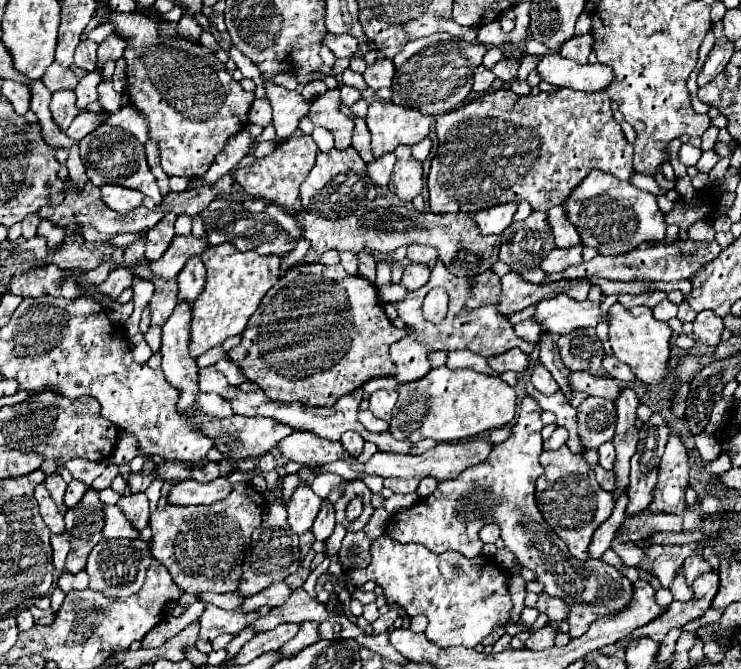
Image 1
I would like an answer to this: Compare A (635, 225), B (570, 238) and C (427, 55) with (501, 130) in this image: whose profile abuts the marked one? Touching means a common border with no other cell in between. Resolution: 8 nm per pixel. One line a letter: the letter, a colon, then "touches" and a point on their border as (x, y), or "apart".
A: touches (588, 174)
B: touches (554, 206)
C: touches (448, 110)

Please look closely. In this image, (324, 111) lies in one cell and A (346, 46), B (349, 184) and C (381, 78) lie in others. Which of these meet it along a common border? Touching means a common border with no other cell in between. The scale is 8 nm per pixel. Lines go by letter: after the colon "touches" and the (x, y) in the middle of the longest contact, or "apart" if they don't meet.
A: apart
B: touches (342, 149)
C: apart

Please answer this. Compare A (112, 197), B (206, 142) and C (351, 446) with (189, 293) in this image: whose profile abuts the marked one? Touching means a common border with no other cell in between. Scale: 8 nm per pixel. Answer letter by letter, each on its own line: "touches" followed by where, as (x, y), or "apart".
A: apart
B: apart
C: apart

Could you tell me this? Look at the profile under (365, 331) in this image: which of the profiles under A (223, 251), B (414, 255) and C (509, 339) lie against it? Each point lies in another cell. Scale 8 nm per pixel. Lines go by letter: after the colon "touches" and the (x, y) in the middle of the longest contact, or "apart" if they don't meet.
A: touches (260, 302)
B: apart
C: touches (389, 353)

